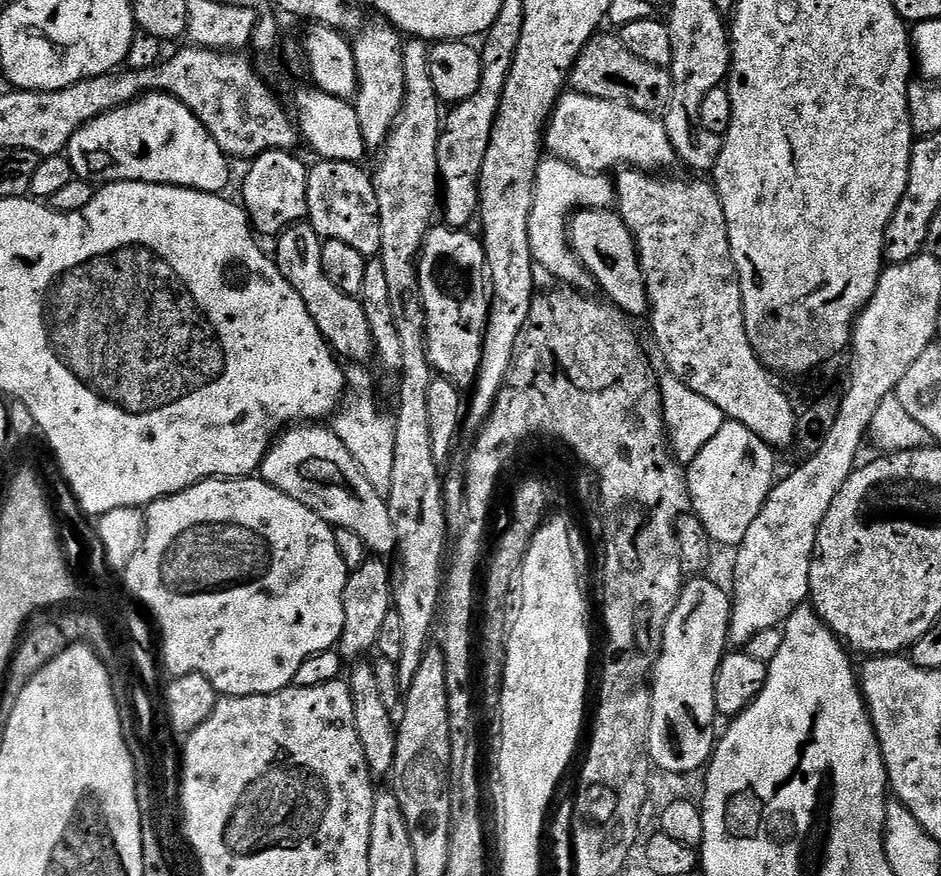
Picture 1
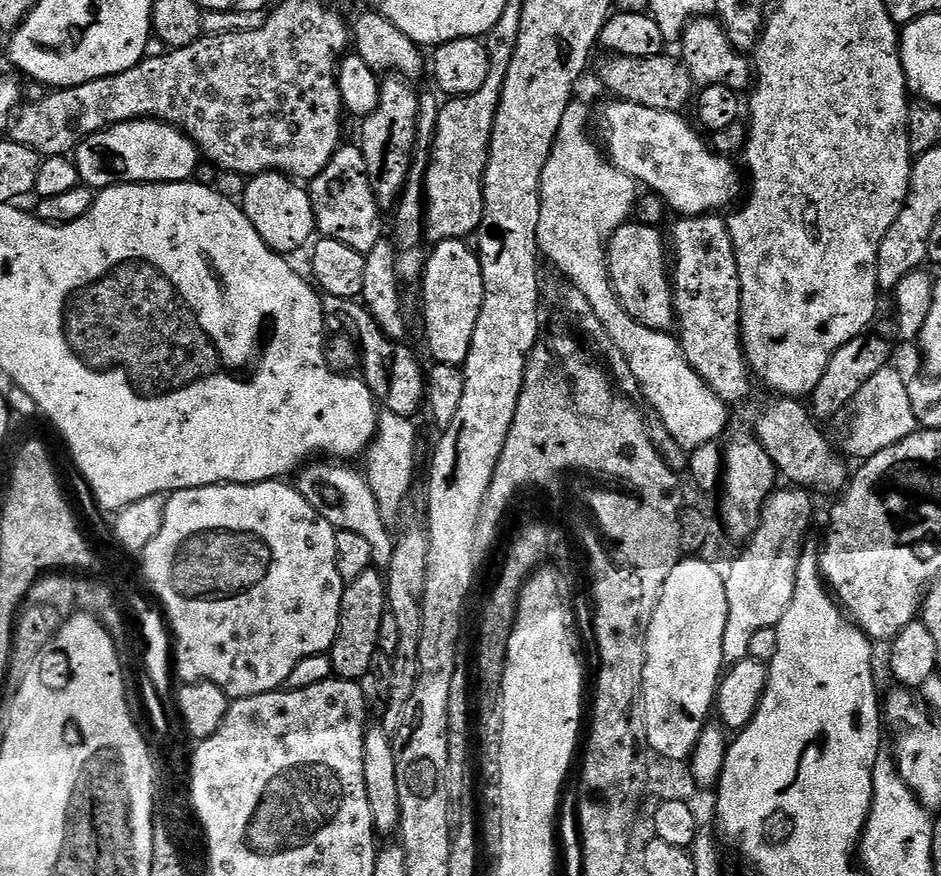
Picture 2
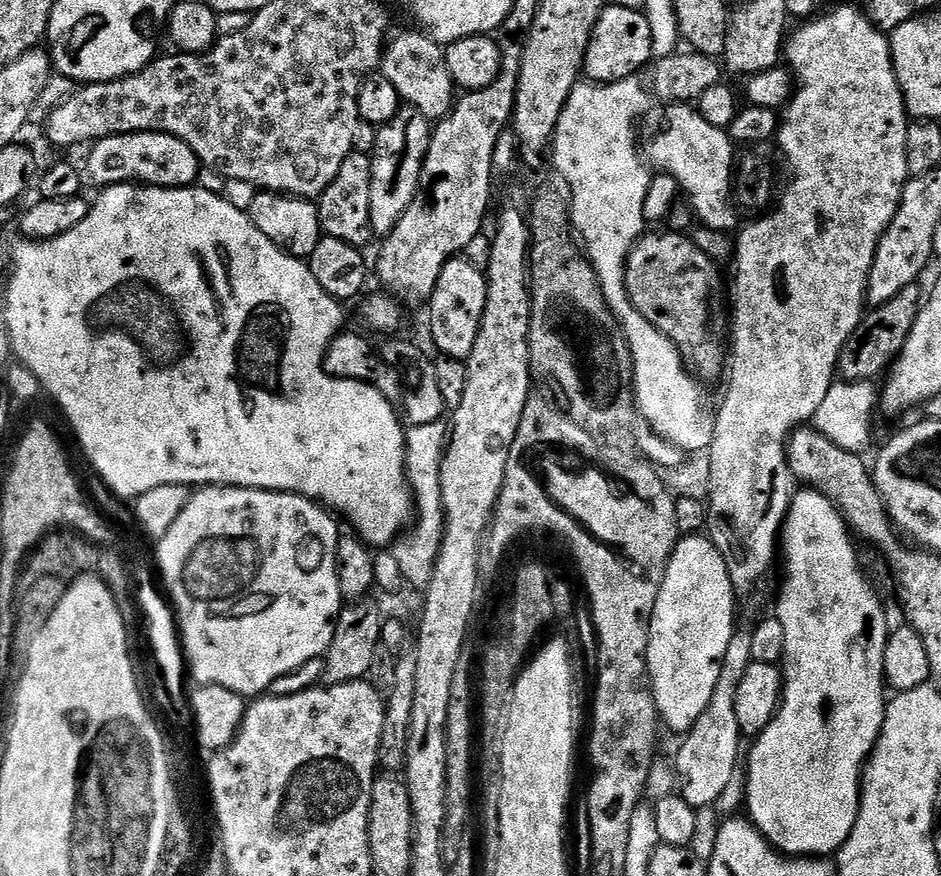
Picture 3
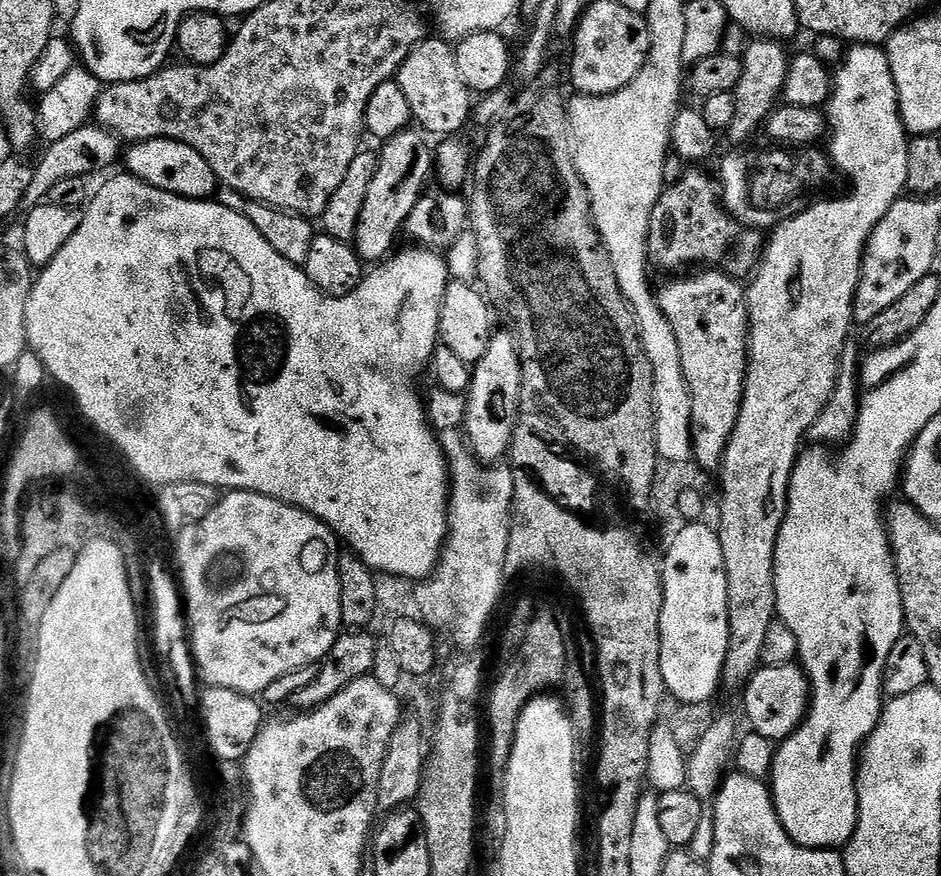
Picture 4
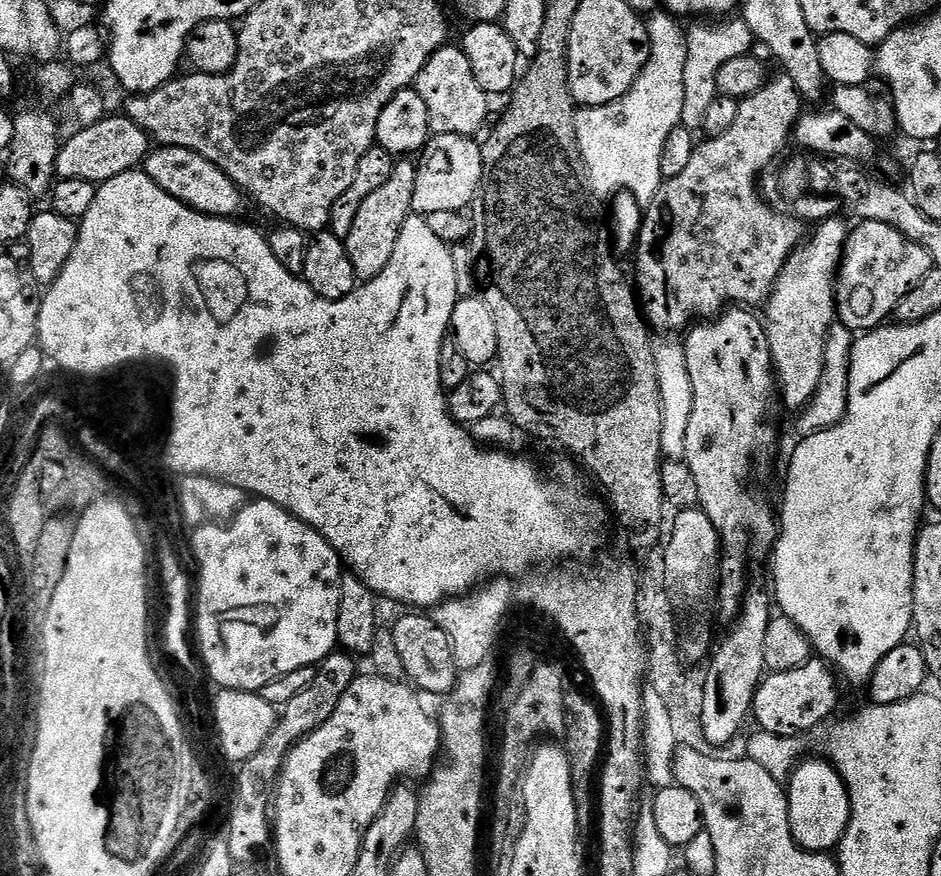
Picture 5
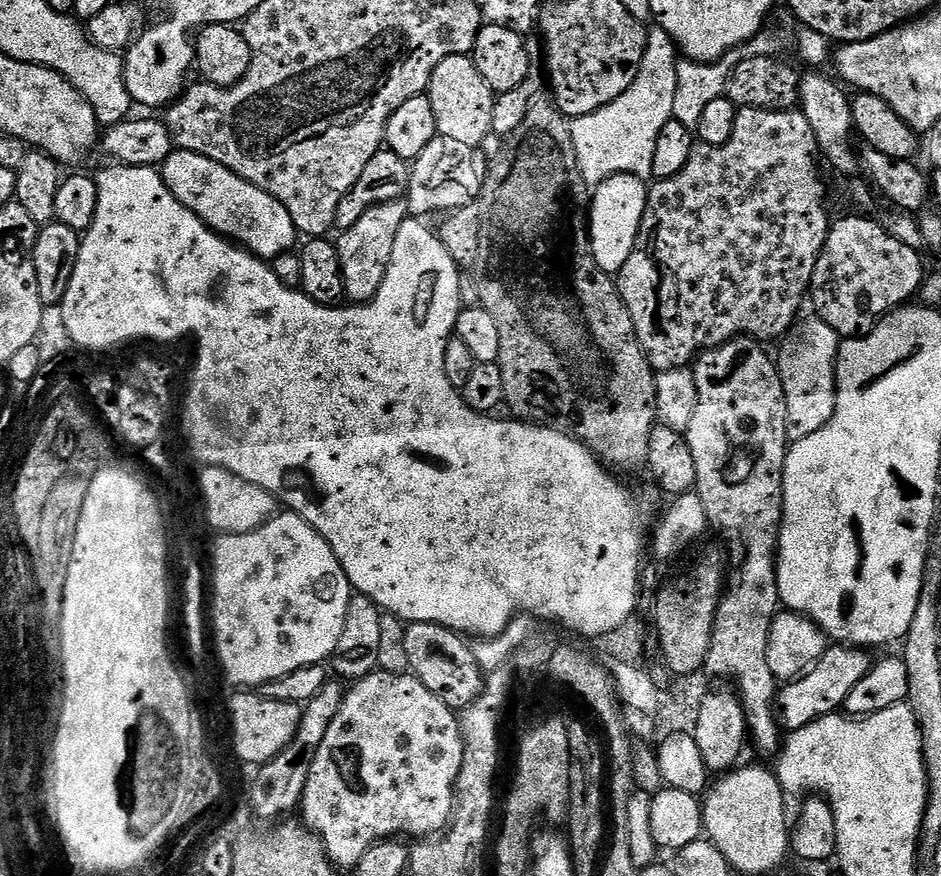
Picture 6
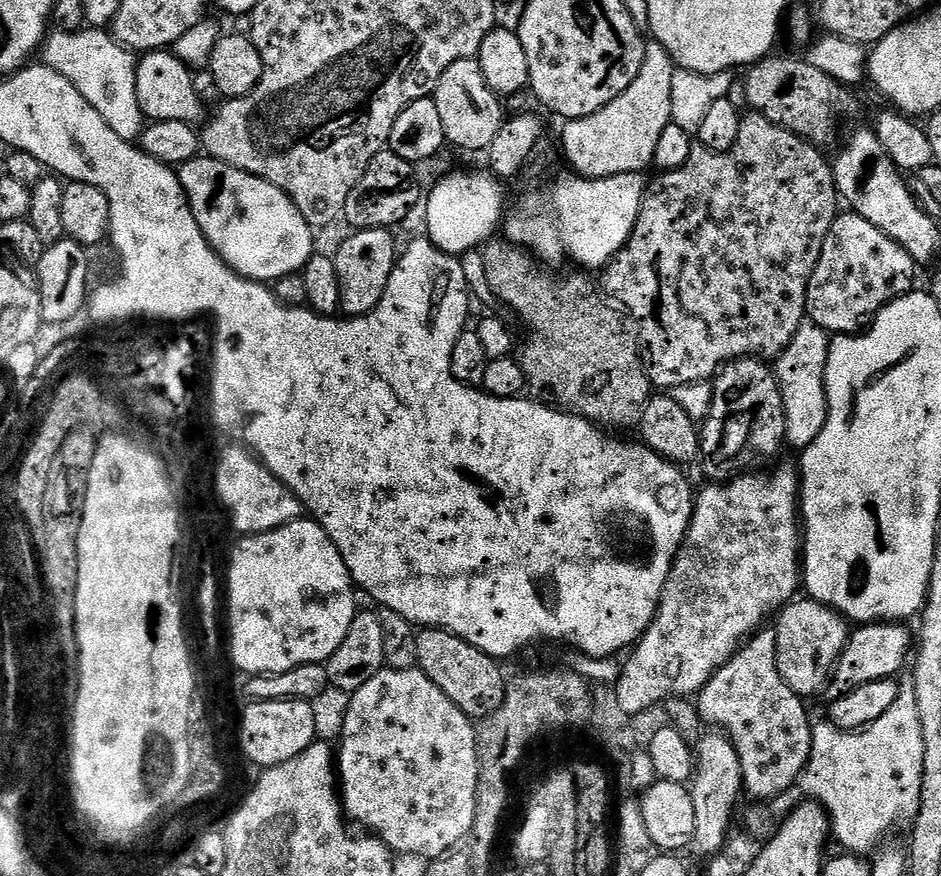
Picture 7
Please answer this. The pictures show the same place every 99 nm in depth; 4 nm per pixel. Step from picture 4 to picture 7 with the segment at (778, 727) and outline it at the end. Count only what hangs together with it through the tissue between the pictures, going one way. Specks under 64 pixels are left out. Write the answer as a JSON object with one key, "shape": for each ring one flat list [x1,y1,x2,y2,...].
{"shape":[[877,622,857,627,849,635,836,667,830,673,831,695,845,696,850,694,850,690,858,690,858,686,866,686,866,682,899,677,900,667,909,663,910,653,914,648,913,633,911,636,904,627,900,622]]}

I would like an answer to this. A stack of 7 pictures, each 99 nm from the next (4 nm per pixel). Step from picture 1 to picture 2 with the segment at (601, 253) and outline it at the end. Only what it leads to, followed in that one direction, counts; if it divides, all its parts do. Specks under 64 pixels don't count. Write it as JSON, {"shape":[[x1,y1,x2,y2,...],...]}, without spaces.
{"shape":[[629,222,612,233,606,246,608,273,622,306,634,319,650,330,672,332,678,317,670,279,670,252,662,232,659,227]]}

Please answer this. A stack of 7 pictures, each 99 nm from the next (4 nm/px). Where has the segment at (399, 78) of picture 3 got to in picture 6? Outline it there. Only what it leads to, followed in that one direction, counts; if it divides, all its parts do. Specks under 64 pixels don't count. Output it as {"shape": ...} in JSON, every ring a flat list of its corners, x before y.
{"shape":[[471,55,451,56,442,62,438,62,438,70,434,70,432,81,428,83,426,93,430,106,434,106,434,122,436,123,437,133,461,141,464,145,474,149,479,149,487,138,488,131,492,128,492,119,496,116,496,100,493,90,486,86,482,74,478,74,478,66,472,60]]}

